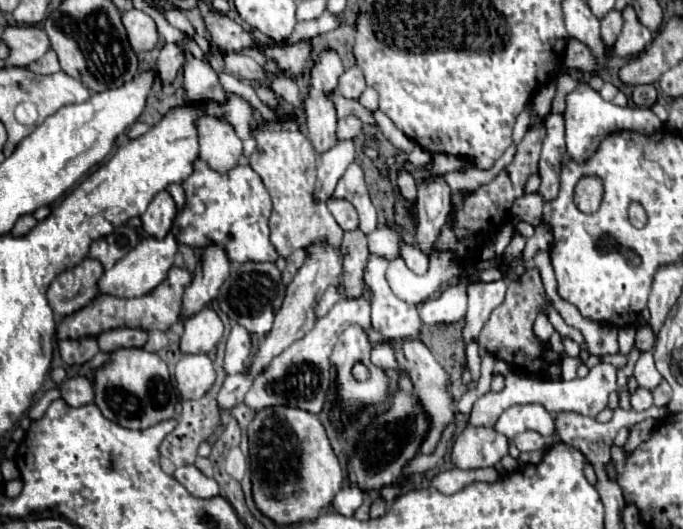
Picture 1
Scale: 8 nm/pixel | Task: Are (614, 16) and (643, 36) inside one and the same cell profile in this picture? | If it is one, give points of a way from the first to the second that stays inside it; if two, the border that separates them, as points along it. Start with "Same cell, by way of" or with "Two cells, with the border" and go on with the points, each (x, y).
Two cells, with the border (612, 49), (613, 44), (616, 42), (616, 39), (618, 38), (618, 35), (621, 33), (623, 27), (622, 12)

